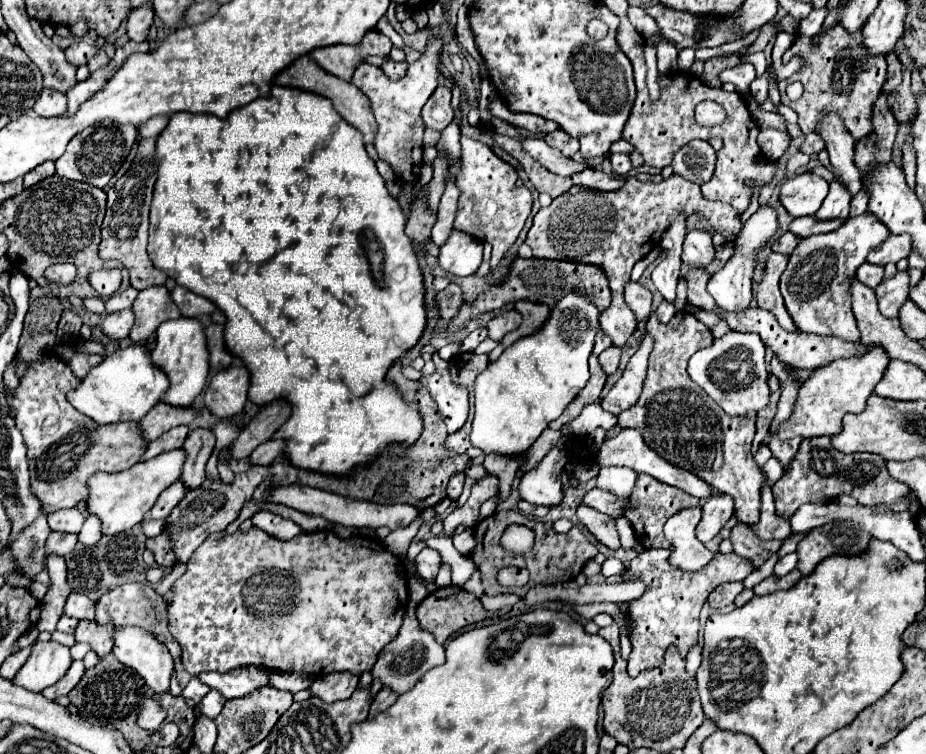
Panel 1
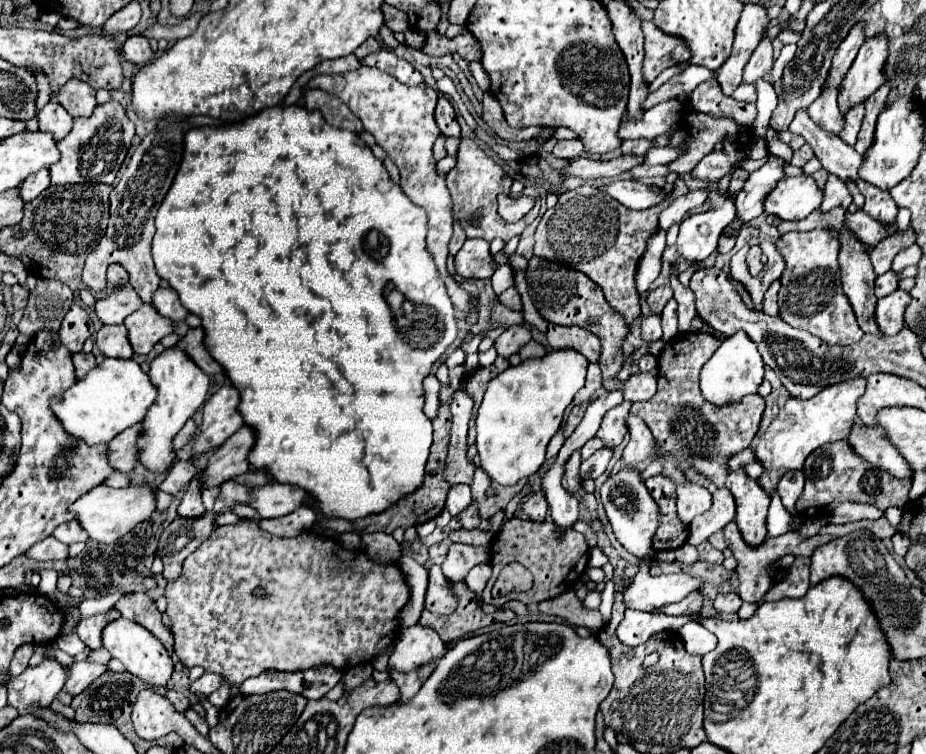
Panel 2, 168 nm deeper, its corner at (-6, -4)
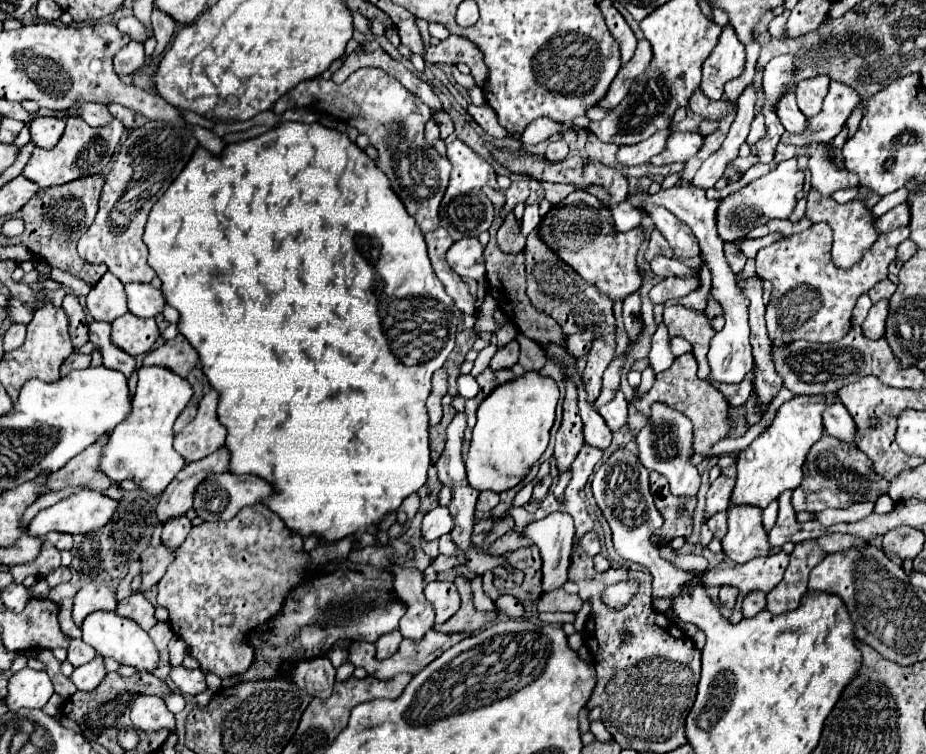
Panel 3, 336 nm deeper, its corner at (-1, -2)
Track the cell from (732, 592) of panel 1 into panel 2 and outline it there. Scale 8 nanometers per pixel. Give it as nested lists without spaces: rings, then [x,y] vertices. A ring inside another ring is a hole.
[[[720,594],[720,596],[716,596],[716,600],[714,600],[714,608],[716,608],[718,612],[728,612],[728,614],[732,614],[732,612],[738,612],[740,606],[742,606],[742,598],[740,598],[738,594]]]

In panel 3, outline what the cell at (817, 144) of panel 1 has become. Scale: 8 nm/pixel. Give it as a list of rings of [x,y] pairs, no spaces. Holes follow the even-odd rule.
[[[779,143],[775,151],[775,158],[773,160],[773,164],[777,165],[782,161],[792,159],[794,157],[796,157],[795,146]]]

